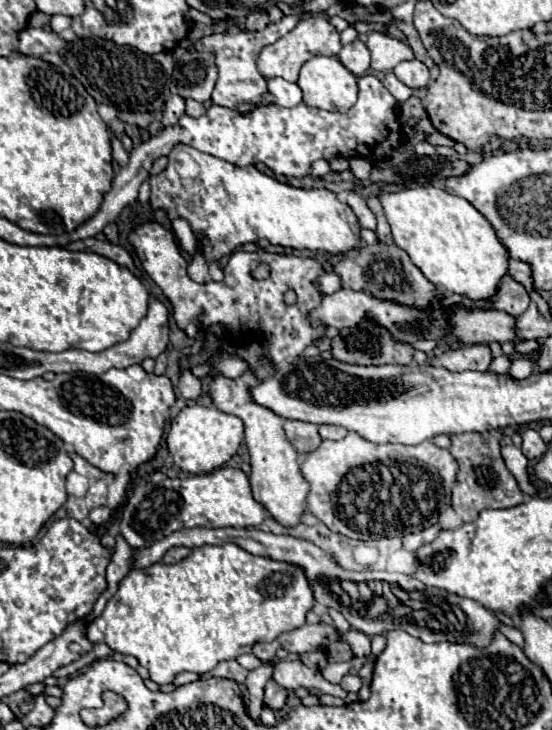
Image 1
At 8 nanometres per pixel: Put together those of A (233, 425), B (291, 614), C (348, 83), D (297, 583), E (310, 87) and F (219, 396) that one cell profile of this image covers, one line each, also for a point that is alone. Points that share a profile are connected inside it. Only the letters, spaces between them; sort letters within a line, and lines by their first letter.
A
B D
C E
F

